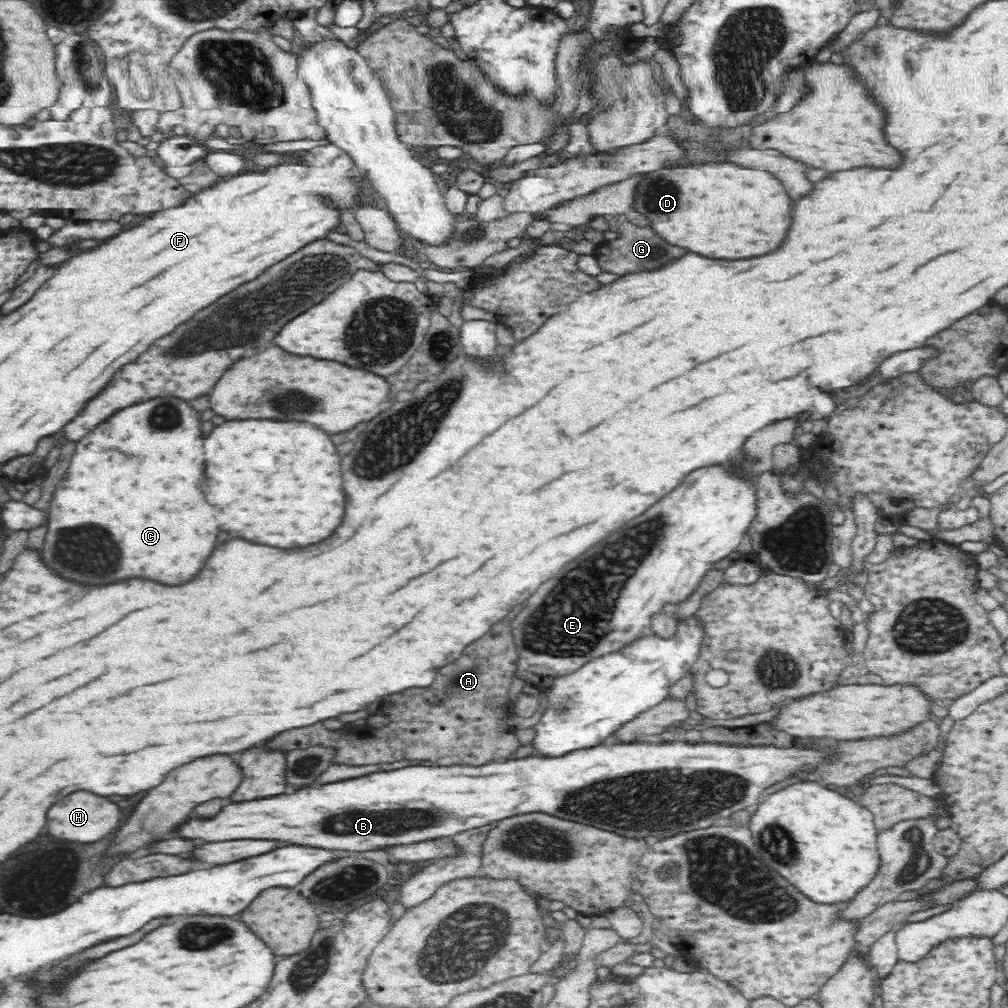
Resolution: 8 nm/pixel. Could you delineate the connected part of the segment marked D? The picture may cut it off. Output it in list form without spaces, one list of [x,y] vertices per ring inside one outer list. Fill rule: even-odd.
[[[710,162],[698,166],[682,166],[661,168],[659,171],[649,172],[648,176],[638,183],[632,208],[648,217],[651,228],[665,241],[688,248],[706,258],[724,258],[724,260],[742,260],[764,256],[776,250],[788,230],[790,230],[790,198],[772,174],[740,168],[738,164],[730,162]]]

